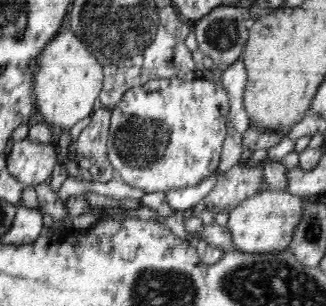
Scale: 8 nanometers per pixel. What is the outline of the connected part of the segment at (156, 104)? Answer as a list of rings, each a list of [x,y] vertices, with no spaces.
[[[182,77],[155,78],[128,89],[112,109],[106,141],[108,158],[119,171],[126,187],[143,189],[145,193],[163,192],[199,185],[217,169],[227,135],[229,100],[227,90],[219,82],[205,78],[184,81]]]

